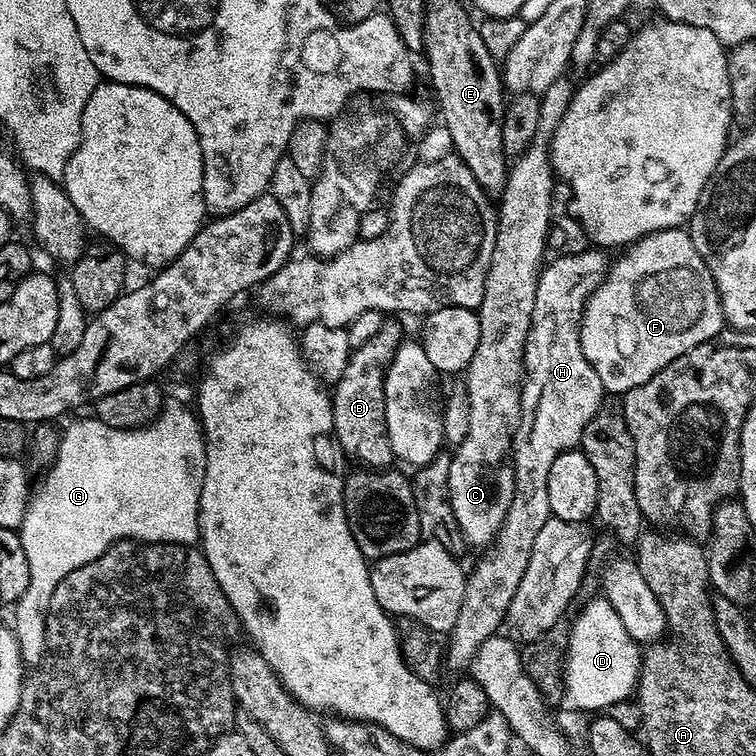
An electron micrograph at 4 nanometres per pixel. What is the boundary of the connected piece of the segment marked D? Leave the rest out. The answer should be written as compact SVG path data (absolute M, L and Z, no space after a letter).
M605 598L589 599L584 605L585 608L571 621L568 651L563 662L564 691L567 703L573 709L596 714L627 701L635 693L642 652Z

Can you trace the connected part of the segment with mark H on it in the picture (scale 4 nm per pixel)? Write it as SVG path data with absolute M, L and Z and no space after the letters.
M589 250L558 256L545 263L540 271L524 352L527 375L534 375L541 384L540 412L537 412L535 427L529 429L530 442L525 450L511 451L513 501L506 511L505 520L496 539L487 546L485 556L477 562L476 569L467 573L462 610L458 610L458 622L454 622L447 637L448 644L446 640L449 669L467 669L476 656L478 646L501 631L508 607L530 562L534 538L553 517L548 489L550 466L554 466L554 458L558 458L558 454L573 451L579 445L586 426L605 403L602 378L598 378L594 366L586 362L580 341L580 323L588 295L600 285L610 267L609 257L603 255L607 256L603 251Z

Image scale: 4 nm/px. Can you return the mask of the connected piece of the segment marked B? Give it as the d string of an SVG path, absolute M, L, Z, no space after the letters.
M385 319L373 337L353 347L346 370L342 378L335 381L331 393L332 426L339 451L357 460L357 465L371 470L387 469L392 464L392 452L394 456L394 440L388 437L390 425L384 417L384 374L402 342L402 335L399 326L392 320L395 319Z

